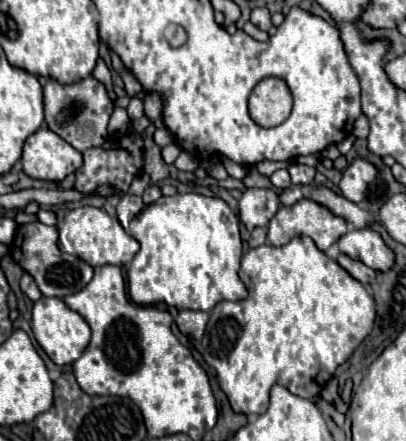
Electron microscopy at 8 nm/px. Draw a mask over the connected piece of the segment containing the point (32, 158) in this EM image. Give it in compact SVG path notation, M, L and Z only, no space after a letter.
M48 127L32 133L22 151L22 169L32 179L62 181L82 165L82 153Z

